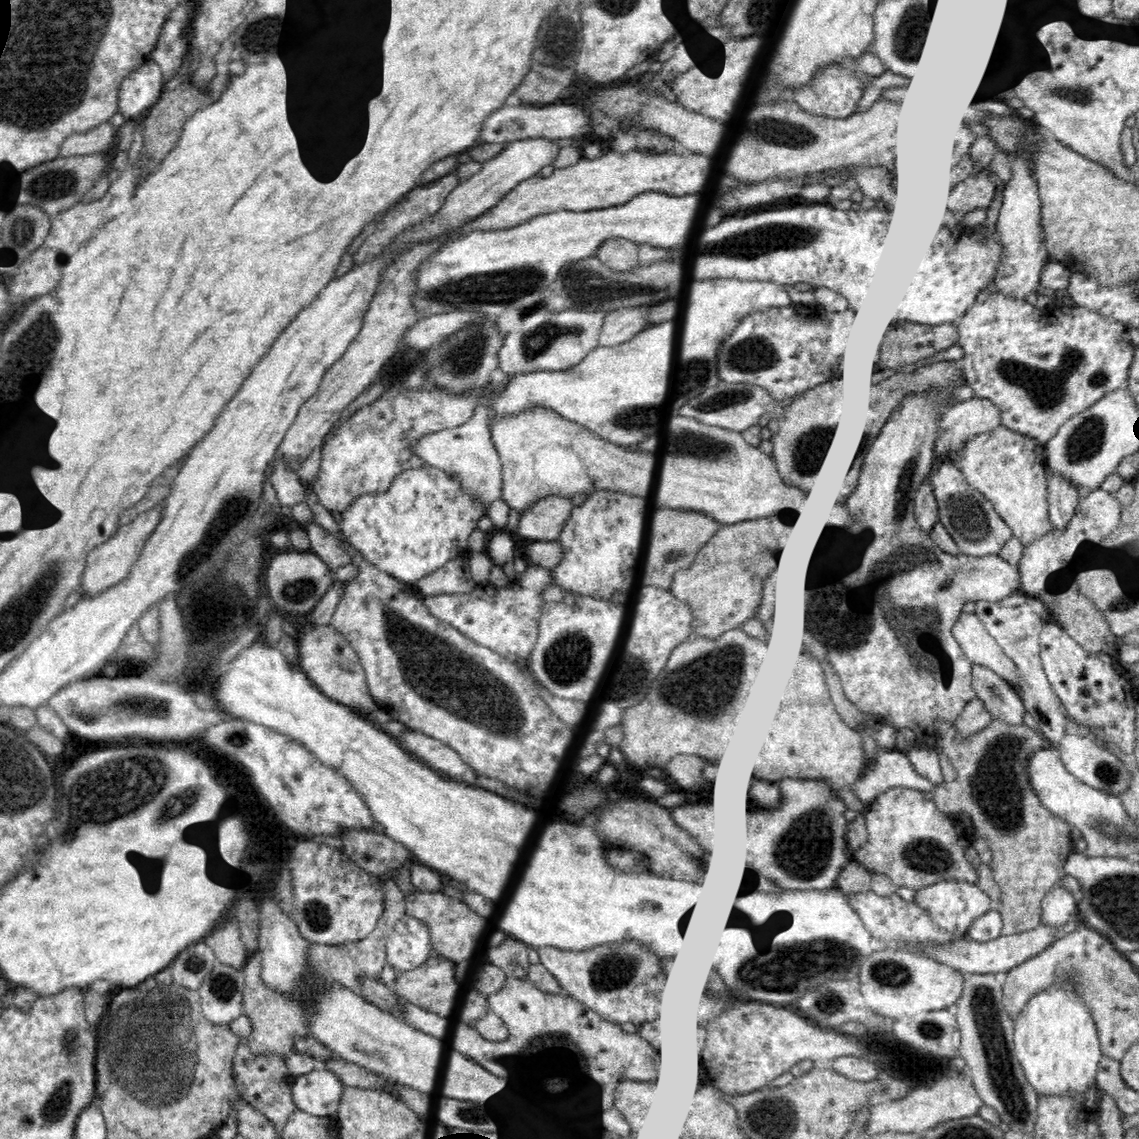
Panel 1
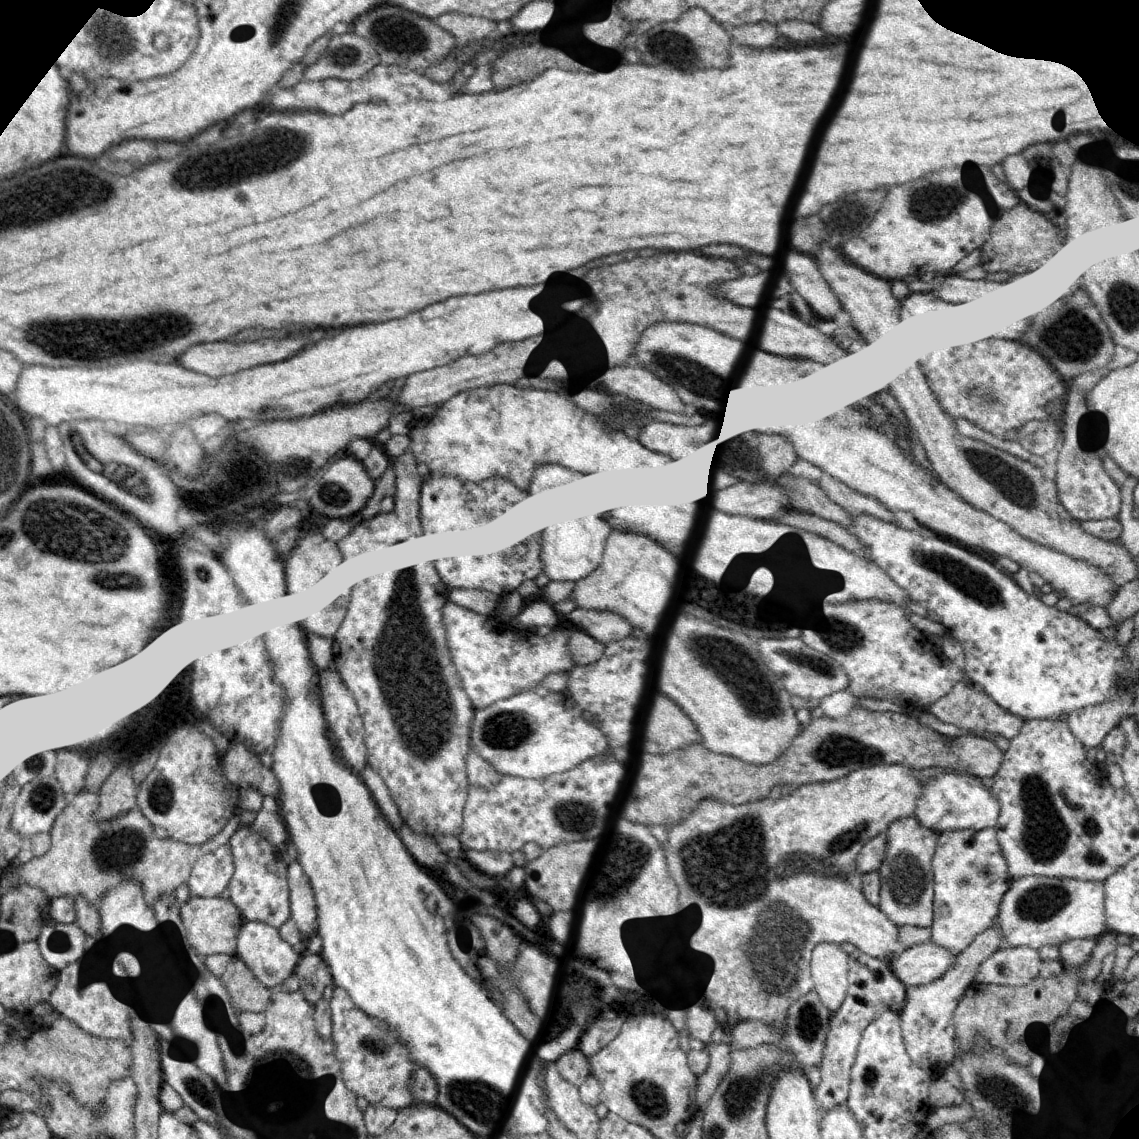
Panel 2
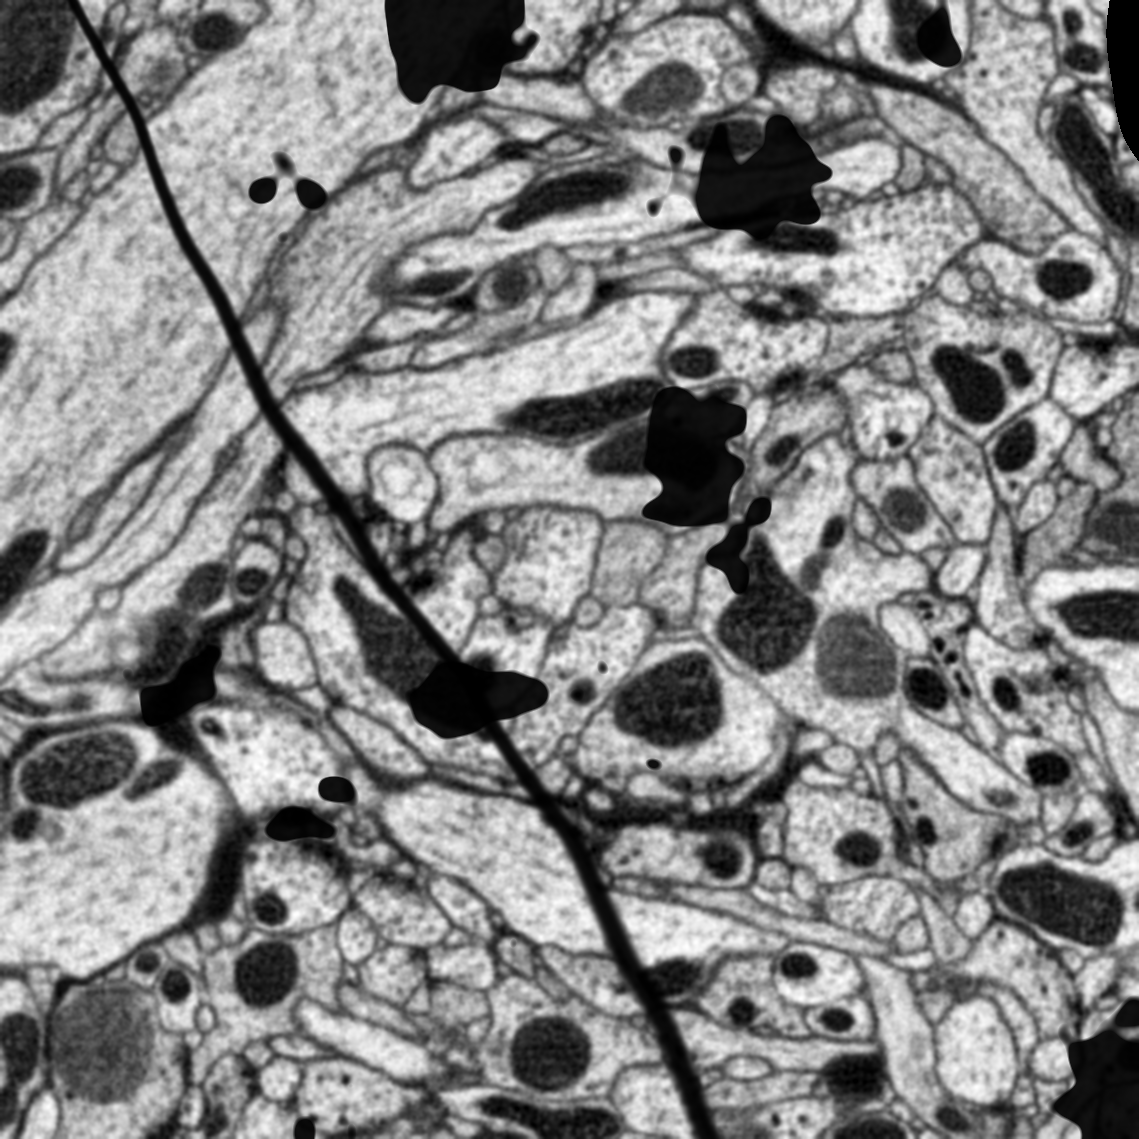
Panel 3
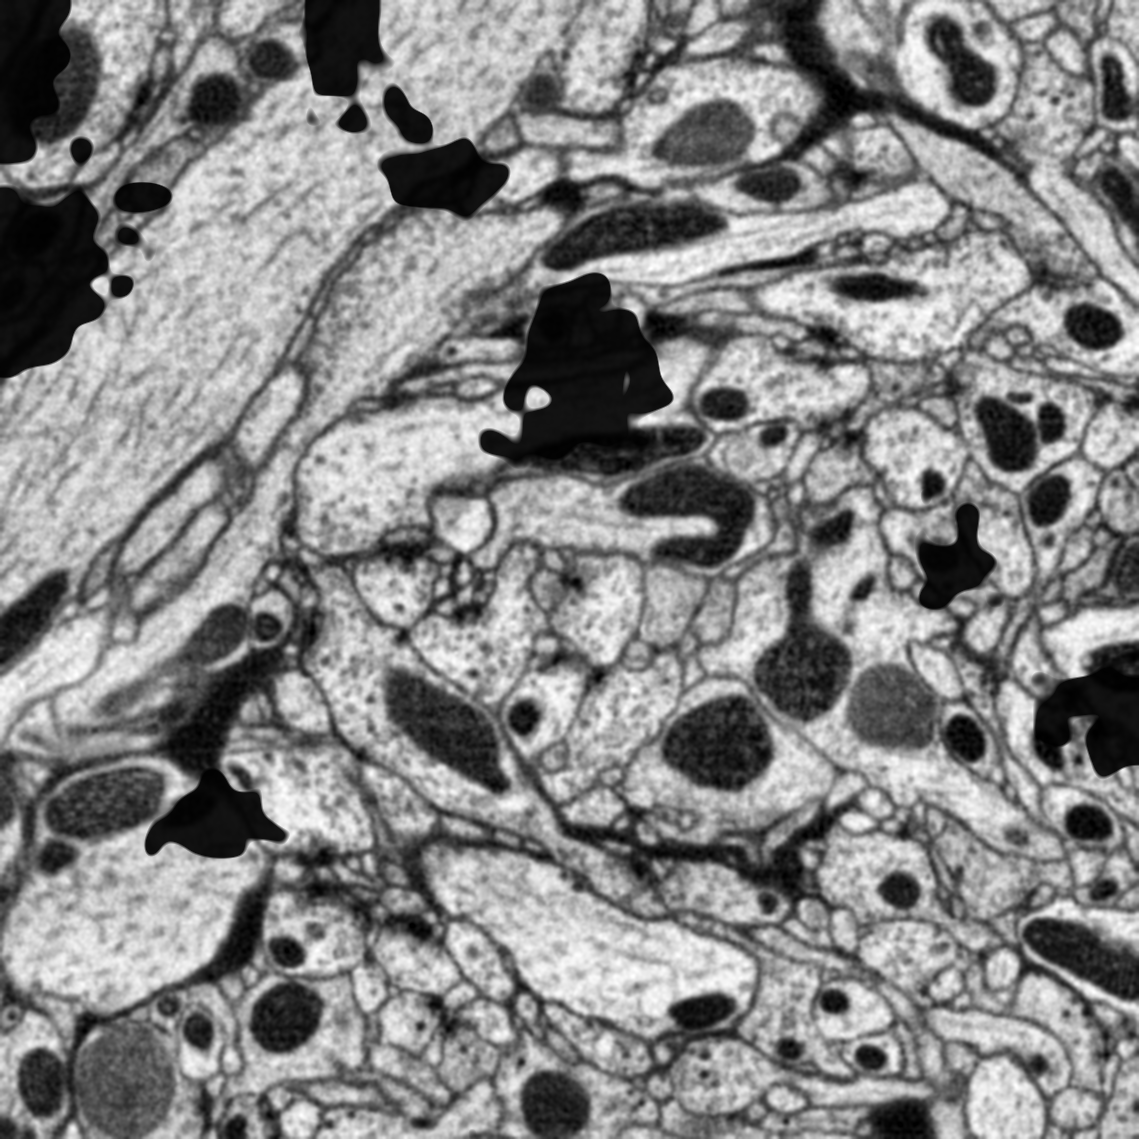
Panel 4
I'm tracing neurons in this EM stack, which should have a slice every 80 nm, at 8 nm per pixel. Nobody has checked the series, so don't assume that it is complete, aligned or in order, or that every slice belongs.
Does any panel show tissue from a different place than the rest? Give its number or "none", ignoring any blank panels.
none

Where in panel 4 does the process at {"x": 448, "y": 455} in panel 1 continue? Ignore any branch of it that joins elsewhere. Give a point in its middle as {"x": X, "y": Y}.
{"x": 465, "y": 523}

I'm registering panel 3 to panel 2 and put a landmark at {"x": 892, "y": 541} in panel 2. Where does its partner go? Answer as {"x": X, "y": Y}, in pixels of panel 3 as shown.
{"x": 690, "y": 256}

